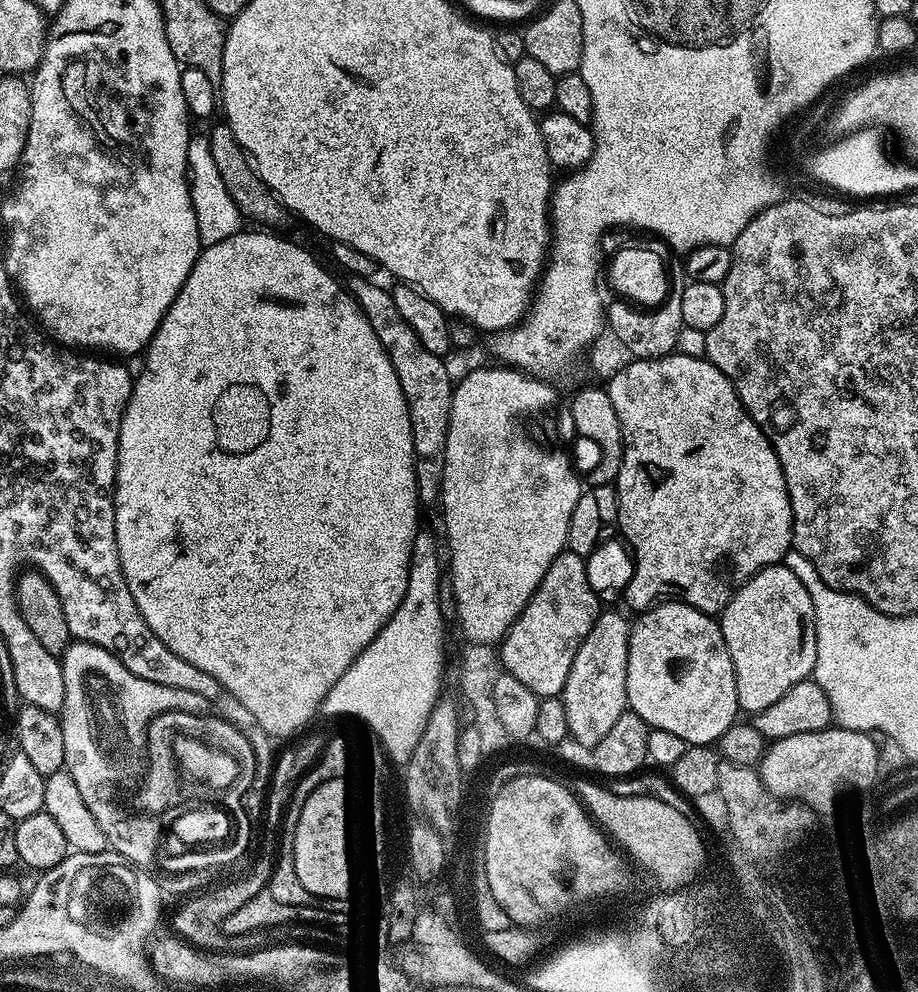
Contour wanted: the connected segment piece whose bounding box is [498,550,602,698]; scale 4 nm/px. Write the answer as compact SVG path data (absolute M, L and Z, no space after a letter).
M562 551L542 578L522 614L504 635L498 653L503 671L537 696L560 696L583 639L602 613L601 597L586 579L585 557Z

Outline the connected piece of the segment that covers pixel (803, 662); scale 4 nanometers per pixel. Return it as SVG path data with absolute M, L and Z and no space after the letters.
M784 563L771 564L753 574L741 588L730 598L730 602L719 613L718 623L722 638L726 638L726 650L730 650L730 662L734 662L734 674L738 686L740 712L755 714L774 706L786 690L798 682L809 679L816 666L816 623L814 622L814 602L794 570Z

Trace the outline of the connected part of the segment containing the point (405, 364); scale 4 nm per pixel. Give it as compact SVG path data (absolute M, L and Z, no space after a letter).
M348 276L346 287L358 302L362 314L366 314L370 326L374 326L374 334L378 334L378 342L382 342L394 366L394 374L398 374L398 382L402 386L402 394L406 398L410 414L410 434L417 454L415 462L417 497L423 503L435 501L439 497L442 469L445 466L443 455L450 426L454 376L452 380L441 357L430 354L430 350L426 350L426 346L418 342L418 334L414 334L414 330L410 330L410 325L406 323L406 318L398 314L398 306L394 306L391 291L387 287L379 288L376 282L375 279L366 276Z

